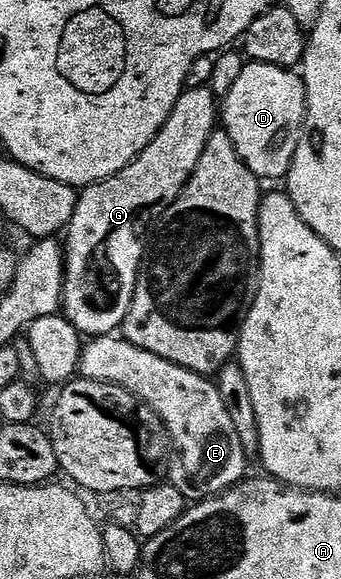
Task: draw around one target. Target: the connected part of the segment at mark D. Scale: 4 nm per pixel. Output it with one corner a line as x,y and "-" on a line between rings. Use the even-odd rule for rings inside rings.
248,62
233,89
221,99
221,127
229,133
237,153
260,180
286,176
307,117
307,87
294,70

